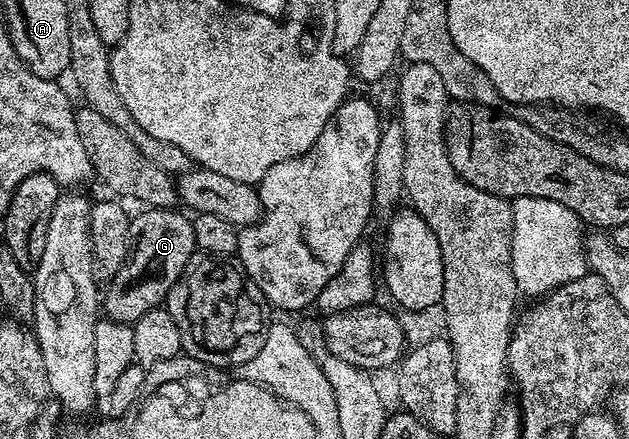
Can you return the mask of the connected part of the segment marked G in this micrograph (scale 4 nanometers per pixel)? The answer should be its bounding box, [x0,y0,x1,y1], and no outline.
[102,207,198,325]

